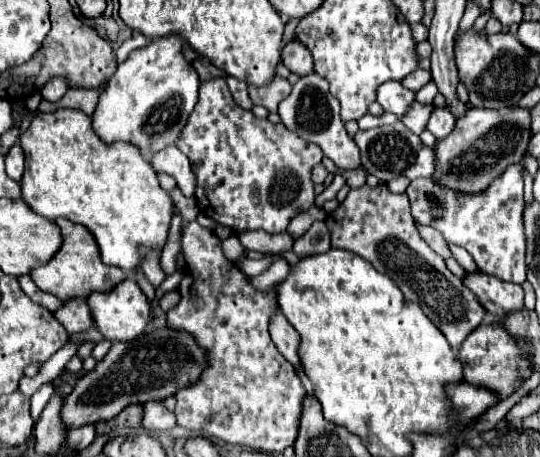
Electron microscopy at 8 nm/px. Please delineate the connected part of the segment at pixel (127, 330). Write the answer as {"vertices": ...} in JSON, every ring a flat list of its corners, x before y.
{"vertices":[[128,277,126,281,116,285,110,293,92,293,86,301,94,313,96,327,108,341,132,341,134,337,142,335,146,331,148,323,152,321,148,297,142,293,142,289,138,287,138,283,132,277]]}

